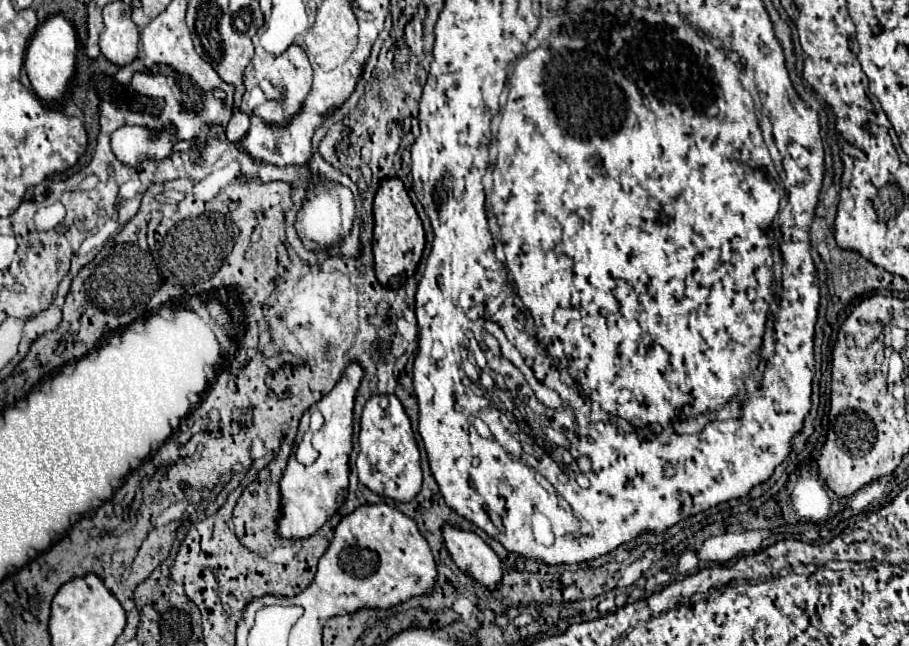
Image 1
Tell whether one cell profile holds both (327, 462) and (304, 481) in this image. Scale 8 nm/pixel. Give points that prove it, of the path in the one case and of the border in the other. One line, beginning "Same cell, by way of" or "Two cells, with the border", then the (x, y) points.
Same cell, by way of (314, 470)

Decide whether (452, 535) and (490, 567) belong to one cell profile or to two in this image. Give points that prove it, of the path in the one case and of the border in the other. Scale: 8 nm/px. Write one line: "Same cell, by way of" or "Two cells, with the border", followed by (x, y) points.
Same cell, by way of (479, 546)

